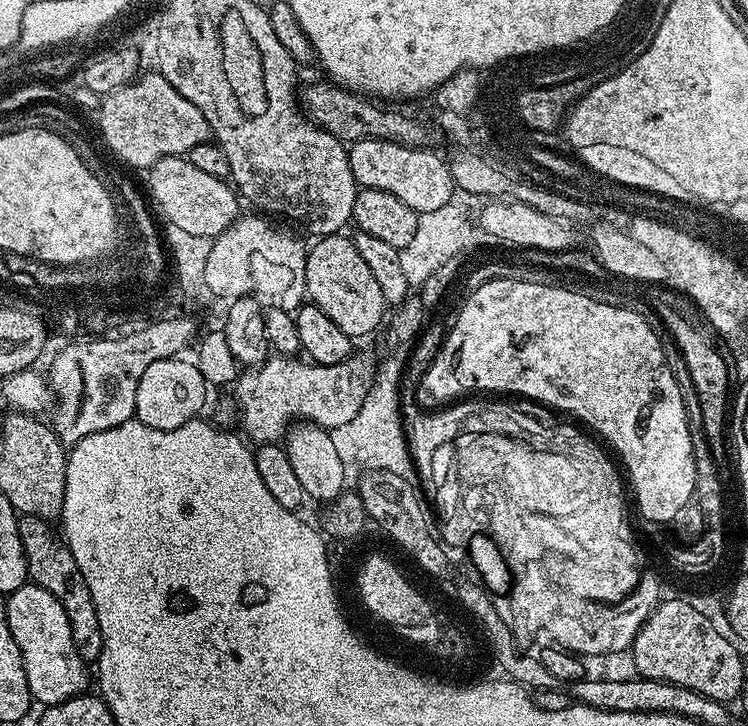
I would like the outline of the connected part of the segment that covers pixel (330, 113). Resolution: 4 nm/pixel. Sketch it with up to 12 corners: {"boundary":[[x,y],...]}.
{"boundary":[[331,82],[302,88],[309,120],[345,142],[429,143],[420,120]]}

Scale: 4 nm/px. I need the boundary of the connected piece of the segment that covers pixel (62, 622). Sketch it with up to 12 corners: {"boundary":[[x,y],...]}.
{"boundary":[[29,582],[6,618],[37,705],[87,689],[66,610]]}

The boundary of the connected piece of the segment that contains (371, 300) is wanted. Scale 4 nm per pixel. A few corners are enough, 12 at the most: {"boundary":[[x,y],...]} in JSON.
{"boundary":[[355,239],[307,249],[307,299],[347,336],[386,305]]}

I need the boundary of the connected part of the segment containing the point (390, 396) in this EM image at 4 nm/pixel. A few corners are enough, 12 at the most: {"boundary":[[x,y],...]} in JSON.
{"boundary":[[383,364],[362,410],[331,429],[345,469],[421,483],[400,415],[402,368]]}

